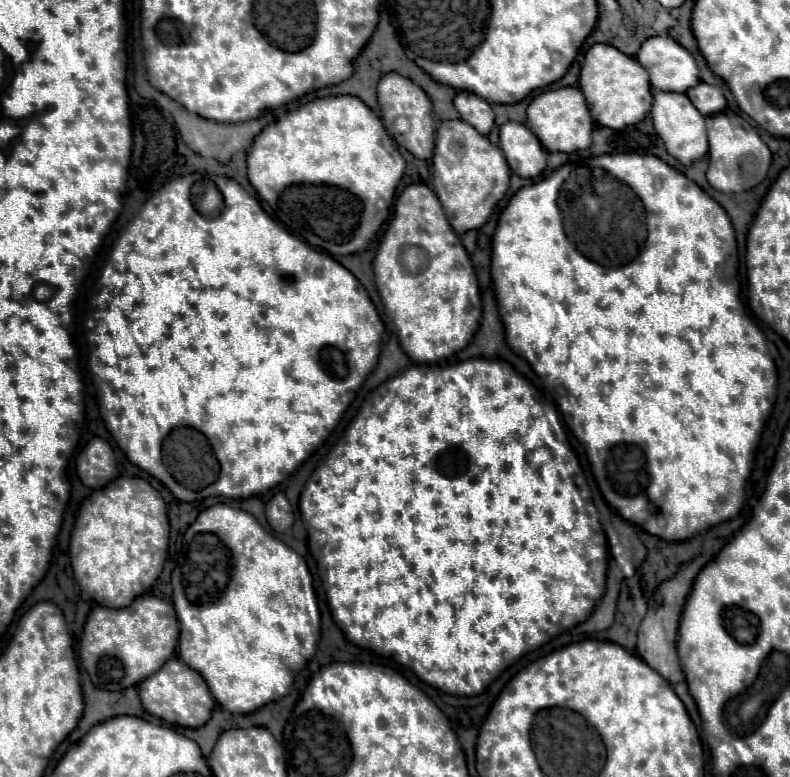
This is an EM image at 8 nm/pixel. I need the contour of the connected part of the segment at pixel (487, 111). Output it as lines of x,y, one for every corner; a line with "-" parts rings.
460,91
454,97
454,107
458,109
460,117
466,123
470,123
476,131
480,131
482,135
490,133
494,125
494,113
492,113
492,107
484,99
478,99
478,95
474,93

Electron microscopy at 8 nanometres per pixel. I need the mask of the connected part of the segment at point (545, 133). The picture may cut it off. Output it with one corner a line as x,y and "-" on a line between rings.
562,87
554,91
544,91
532,99
528,107
528,125
538,135
540,143
548,151
582,151
592,143
592,119
586,107
584,95
578,87

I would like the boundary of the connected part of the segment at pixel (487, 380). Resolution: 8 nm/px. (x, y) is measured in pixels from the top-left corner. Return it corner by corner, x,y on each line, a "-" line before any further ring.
472,358
459,361
448,366
441,365
412,365
406,371
390,377
388,381
384,381
378,389
372,391
372,395
364,401
360,413
357,414
354,423
350,425
343,436
339,439
333,450
328,455
328,459
324,459
324,463
310,475
302,495
300,495
300,513
302,513
302,521
306,525
308,531
308,552
305,556
309,571
315,582
318,606
320,615
324,613
332,613
336,625
344,631
344,635
356,643
358,647
366,647
376,651
378,655
386,655
392,657
396,663
408,667
410,671
416,673
416,677
420,677
424,683
450,693
450,695
480,695
504,669
508,669
514,661
518,661
524,653
526,654
526,663
544,657
545,651
534,651
538,647
542,647
544,643
548,643
552,637
560,635
562,631
582,623
588,619
588,615
592,613
592,607
598,603
598,599
604,595
604,585
606,585
606,565
608,565
608,543
607,538
602,530
599,522
599,513
591,499
584,500
582,495
591,495
590,487
584,482
582,477
582,489
577,486
574,473
579,472
579,461
577,456
569,444
568,433
561,421
560,415
555,407
536,399
536,391
532,385
528,385
520,375
516,375
516,371
502,359
484,359

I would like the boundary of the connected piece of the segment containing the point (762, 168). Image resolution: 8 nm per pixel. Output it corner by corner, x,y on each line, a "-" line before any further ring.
730,111
708,115
706,127
710,141
710,151
708,151
710,165
706,171
708,183
722,193
742,193
756,187
766,177
772,163
772,153
766,147
766,143
760,139
756,129

